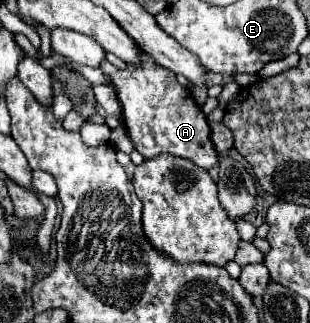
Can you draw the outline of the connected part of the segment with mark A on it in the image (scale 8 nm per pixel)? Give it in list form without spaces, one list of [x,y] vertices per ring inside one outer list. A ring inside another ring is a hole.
[[[144,57],[140,67],[132,67],[128,65],[126,69],[116,69],[112,67],[108,61],[102,61],[100,69],[112,77],[114,81],[114,89],[118,93],[118,101],[122,105],[122,121],[126,123],[128,135],[132,137],[136,149],[142,153],[144,159],[152,159],[160,153],[168,153],[168,155],[176,155],[182,159],[188,159],[196,165],[200,165],[202,169],[212,169],[212,165],[216,165],[218,161],[218,153],[210,141],[210,125],[206,115],[202,113],[202,109],[196,105],[190,89],[182,87],[176,81],[176,75],[170,69],[164,69],[162,65],[156,65],[156,61],[152,61],[152,57]]]

